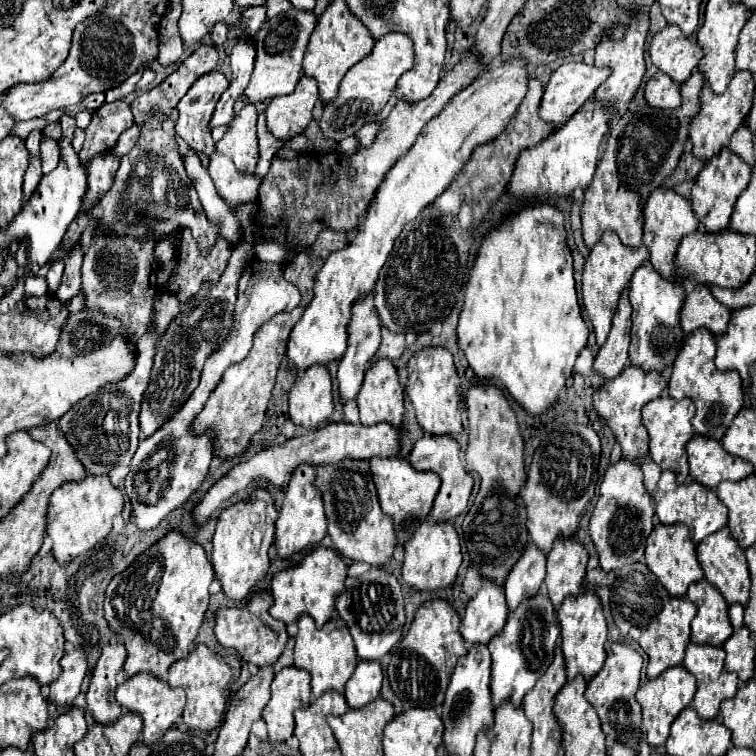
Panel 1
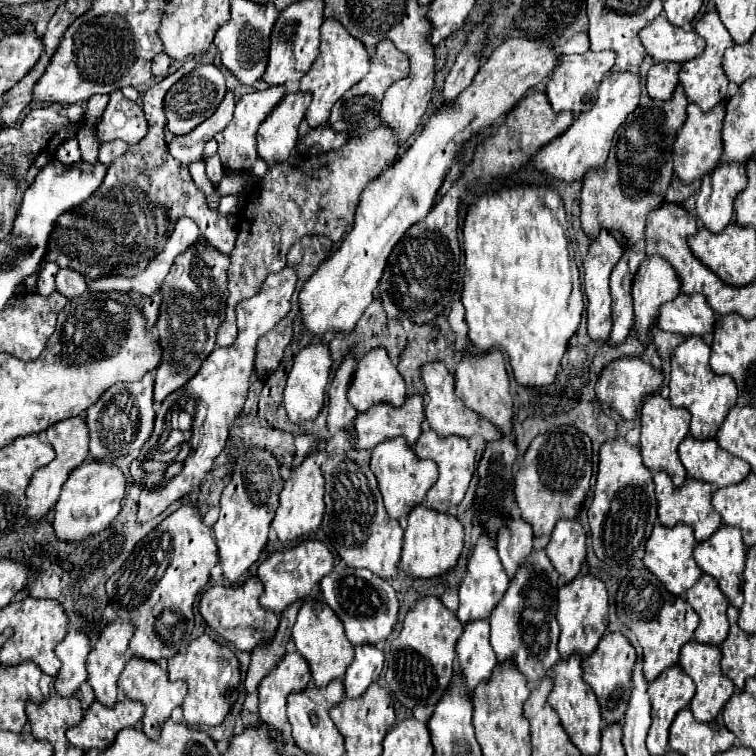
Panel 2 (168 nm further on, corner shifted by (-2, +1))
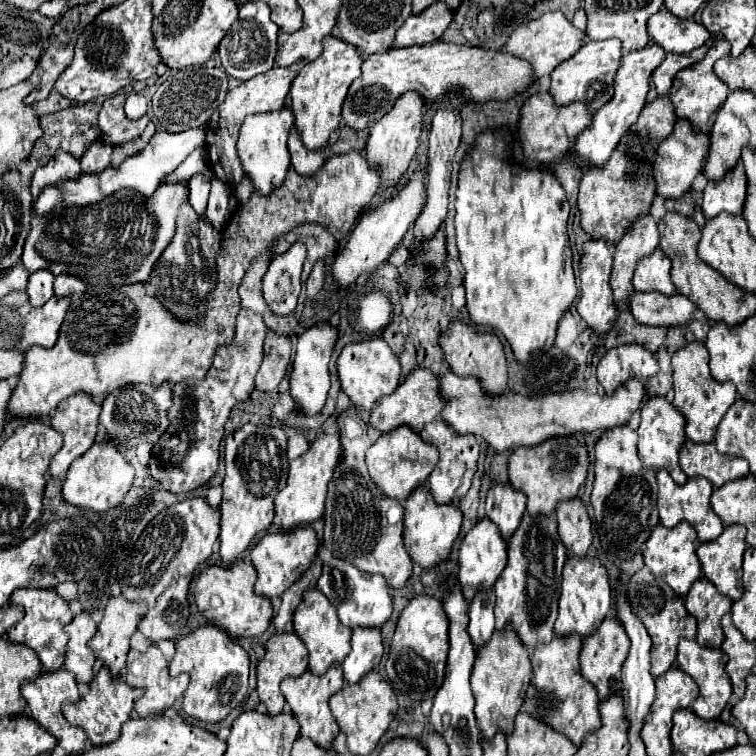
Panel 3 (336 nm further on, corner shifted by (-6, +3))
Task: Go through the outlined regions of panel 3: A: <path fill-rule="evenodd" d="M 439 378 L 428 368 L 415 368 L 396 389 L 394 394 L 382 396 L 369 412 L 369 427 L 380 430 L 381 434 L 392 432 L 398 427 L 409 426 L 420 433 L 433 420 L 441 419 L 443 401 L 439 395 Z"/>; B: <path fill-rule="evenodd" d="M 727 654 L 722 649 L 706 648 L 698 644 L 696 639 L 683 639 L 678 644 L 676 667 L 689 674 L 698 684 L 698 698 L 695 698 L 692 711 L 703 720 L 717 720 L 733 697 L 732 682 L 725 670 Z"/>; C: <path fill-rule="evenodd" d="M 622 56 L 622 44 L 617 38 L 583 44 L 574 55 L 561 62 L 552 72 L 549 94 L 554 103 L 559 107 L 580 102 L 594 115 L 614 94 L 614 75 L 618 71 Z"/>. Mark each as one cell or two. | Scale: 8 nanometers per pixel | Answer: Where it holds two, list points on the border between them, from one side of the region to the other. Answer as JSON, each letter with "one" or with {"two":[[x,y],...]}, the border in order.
{"A":"one","B":"one","C":"one"}

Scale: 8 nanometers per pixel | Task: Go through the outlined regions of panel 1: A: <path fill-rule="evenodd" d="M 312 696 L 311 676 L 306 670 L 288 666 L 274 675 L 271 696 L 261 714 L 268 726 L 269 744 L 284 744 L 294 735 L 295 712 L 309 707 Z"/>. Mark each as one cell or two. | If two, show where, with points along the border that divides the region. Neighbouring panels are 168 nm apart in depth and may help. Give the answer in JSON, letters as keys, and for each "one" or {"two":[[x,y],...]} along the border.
{"A":"one"}

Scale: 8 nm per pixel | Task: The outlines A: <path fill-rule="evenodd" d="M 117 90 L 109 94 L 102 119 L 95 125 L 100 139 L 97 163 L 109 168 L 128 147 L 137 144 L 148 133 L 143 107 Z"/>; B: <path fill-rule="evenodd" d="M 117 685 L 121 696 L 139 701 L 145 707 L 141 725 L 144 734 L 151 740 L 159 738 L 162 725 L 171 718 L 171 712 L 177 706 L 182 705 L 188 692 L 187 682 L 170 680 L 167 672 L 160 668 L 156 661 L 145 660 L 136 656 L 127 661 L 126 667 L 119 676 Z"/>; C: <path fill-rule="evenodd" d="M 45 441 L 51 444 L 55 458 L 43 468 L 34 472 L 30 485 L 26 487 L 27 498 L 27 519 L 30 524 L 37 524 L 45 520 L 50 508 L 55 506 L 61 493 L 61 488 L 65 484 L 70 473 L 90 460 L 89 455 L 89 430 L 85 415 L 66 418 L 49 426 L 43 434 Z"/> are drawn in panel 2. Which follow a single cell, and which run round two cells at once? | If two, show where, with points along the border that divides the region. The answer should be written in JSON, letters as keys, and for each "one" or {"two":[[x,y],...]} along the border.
{"A":{"two":[[100,143],[118,138],[128,146]]},"B":"one","C":"one"}

